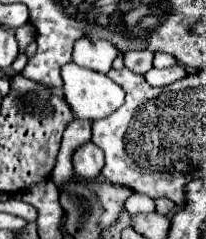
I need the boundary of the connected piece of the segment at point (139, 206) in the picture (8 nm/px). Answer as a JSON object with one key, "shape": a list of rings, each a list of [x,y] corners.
{"shape":[[[133,193],[133,195],[129,197],[129,201],[125,203],[125,209],[127,209],[129,217],[133,219],[133,217],[139,215],[139,213],[153,213],[153,211],[155,211],[155,201],[153,201],[153,199],[147,199],[145,195]]]}

